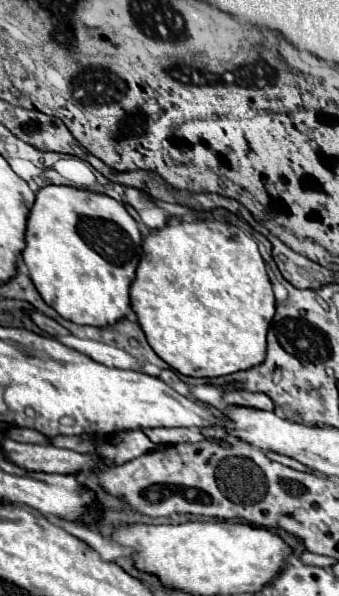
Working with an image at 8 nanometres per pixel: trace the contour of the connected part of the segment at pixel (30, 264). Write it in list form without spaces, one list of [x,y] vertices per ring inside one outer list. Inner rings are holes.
[[[46,185],[36,193],[36,203],[28,215],[26,249],[22,251],[22,259],[42,299],[64,319],[92,327],[110,327],[110,323],[118,323],[118,319],[130,309],[130,285],[136,277],[140,255],[142,233],[138,223],[126,207],[112,197],[64,185]]]

